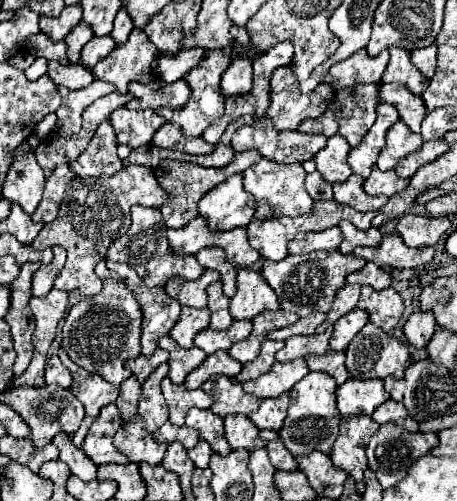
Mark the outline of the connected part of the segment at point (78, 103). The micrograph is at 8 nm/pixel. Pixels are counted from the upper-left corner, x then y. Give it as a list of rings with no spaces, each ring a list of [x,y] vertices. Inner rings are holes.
[[[94,80],[90,86],[80,90],[68,90],[58,86],[62,96],[62,106],[58,108],[58,124],[54,128],[56,136],[74,136],[82,128],[82,112],[98,98],[114,92],[114,84]]]

